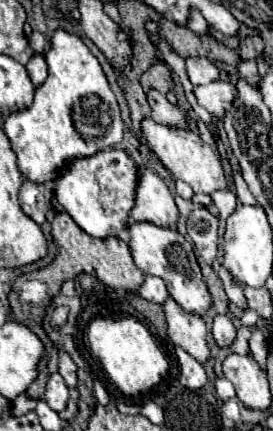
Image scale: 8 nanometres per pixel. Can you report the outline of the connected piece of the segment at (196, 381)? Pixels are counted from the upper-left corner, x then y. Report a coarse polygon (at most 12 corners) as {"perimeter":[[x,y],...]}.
{"perimeter":[[180,347],[180,383],[200,389],[206,383],[204,367]]}

